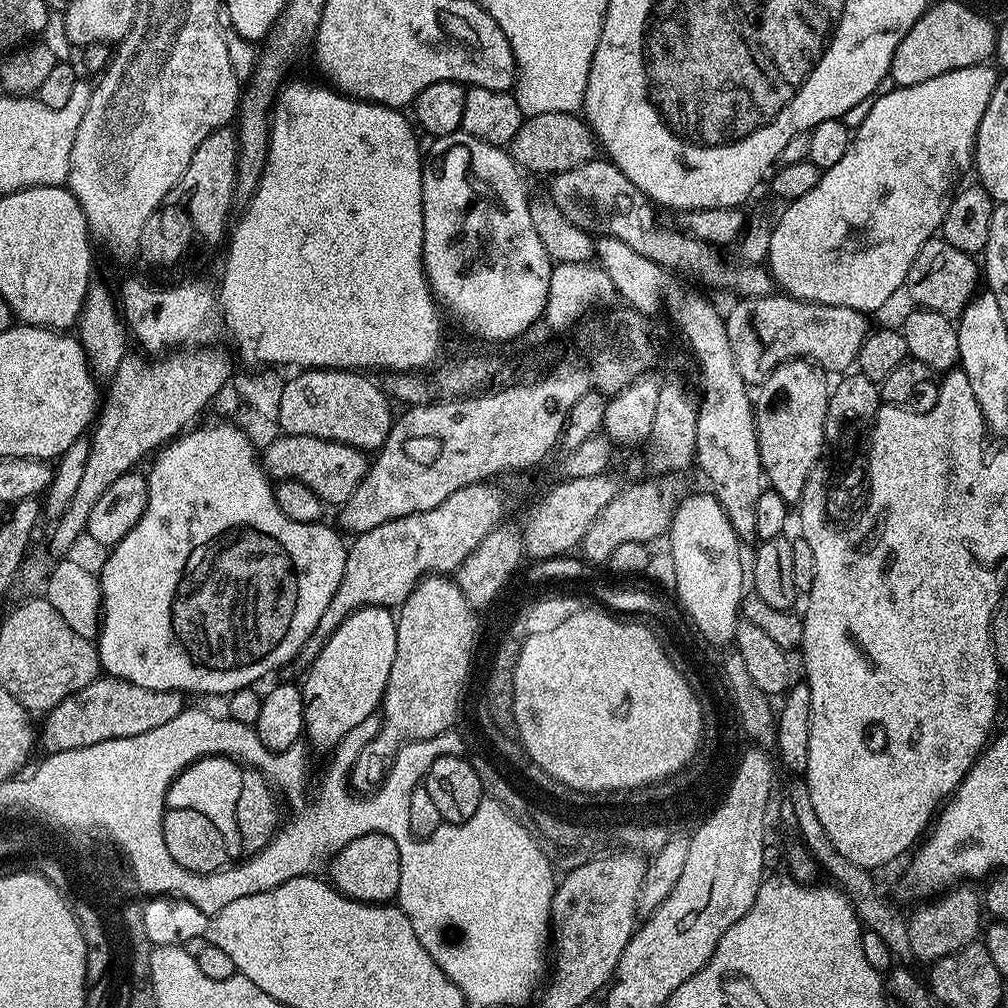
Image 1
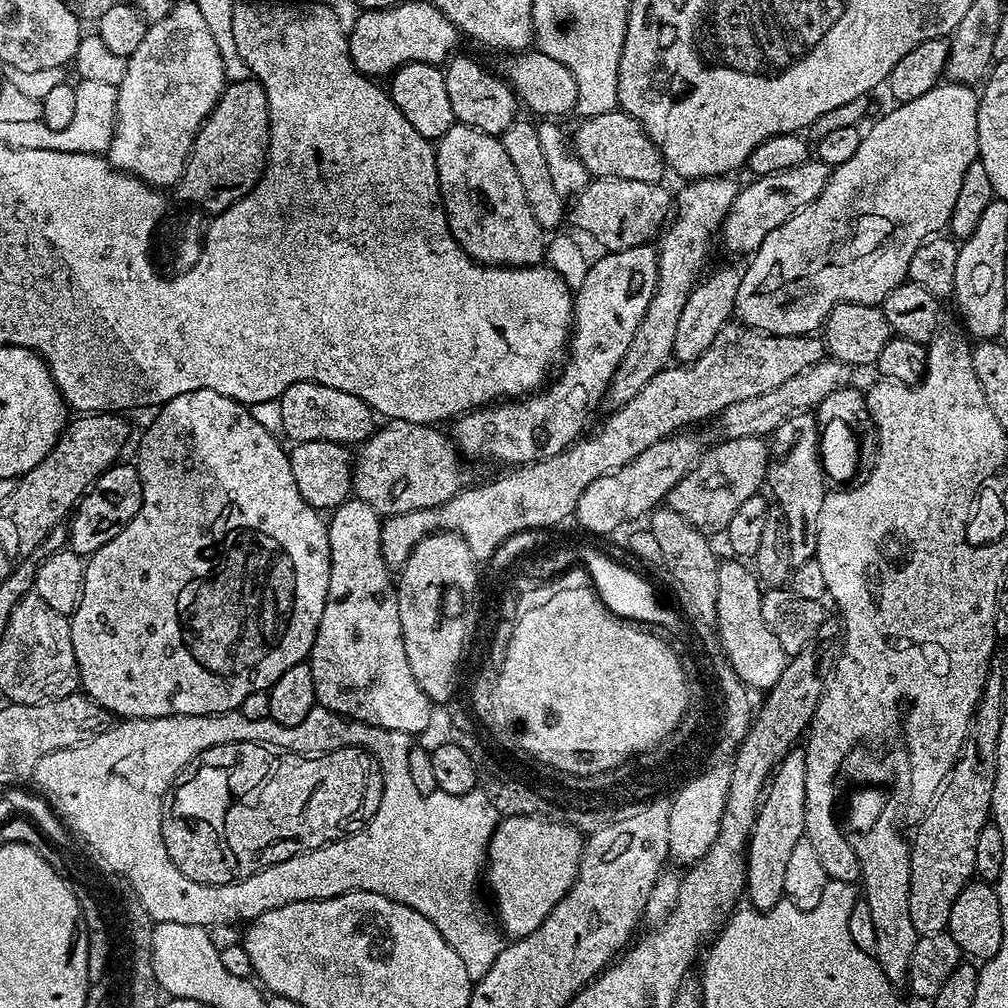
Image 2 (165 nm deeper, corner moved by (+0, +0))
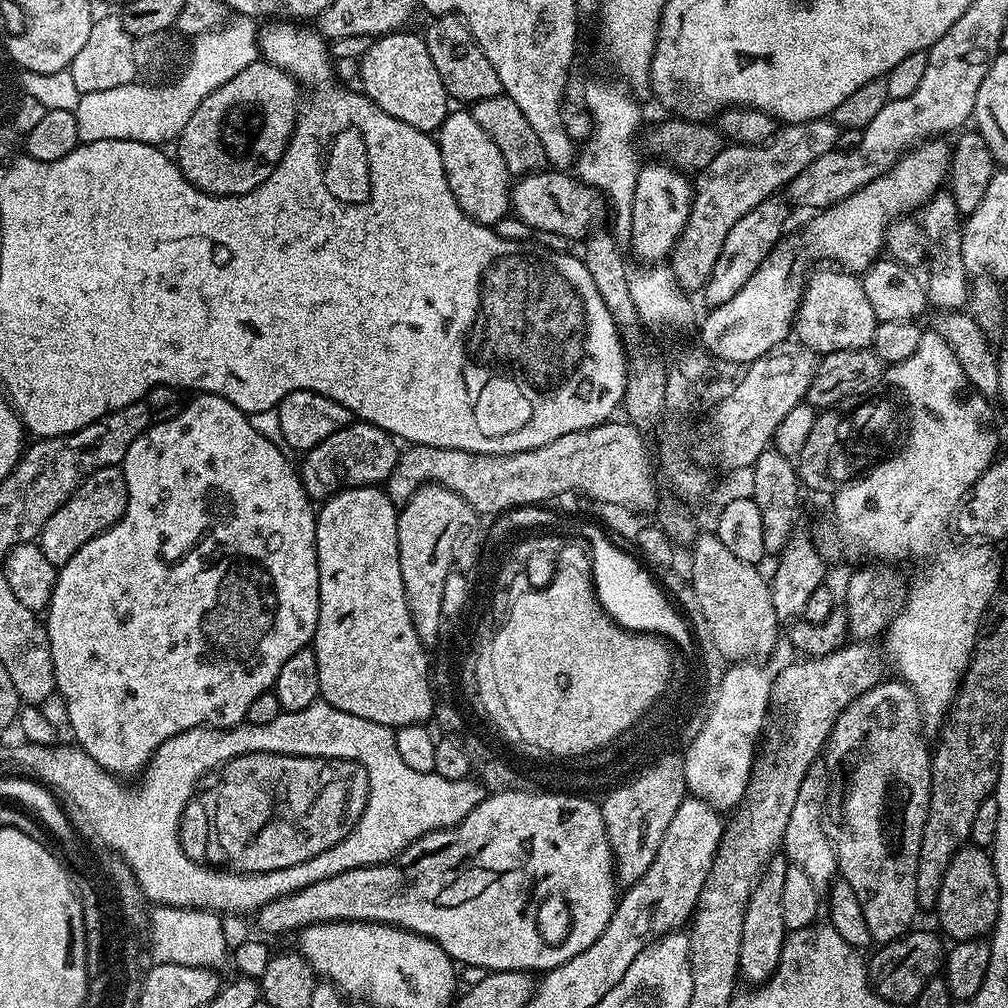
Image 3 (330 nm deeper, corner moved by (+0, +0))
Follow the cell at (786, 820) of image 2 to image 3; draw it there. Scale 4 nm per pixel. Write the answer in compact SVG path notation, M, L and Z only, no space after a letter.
M777 854L760 873L760 881L746 902L746 914L742 918L742 946L738 950L740 976L748 979L752 986L769 980L782 958L782 946L786 929L782 922L782 889L786 883L786 870L790 864L783 855Z

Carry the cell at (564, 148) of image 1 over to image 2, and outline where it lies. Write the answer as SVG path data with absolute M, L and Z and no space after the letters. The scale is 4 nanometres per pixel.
M623 110L590 116L579 121L576 133L571 133L576 157L586 166L592 178L626 178L634 182L661 183L665 178L664 156L654 146L646 130L631 114Z

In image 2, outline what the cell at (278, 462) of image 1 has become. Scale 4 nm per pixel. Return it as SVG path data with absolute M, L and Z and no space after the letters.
M388 420L381 423L377 427L376 431L359 445L358 451L354 456L354 463L352 466L352 485L351 491L354 493L355 499L366 502L366 506L370 506L375 510L381 518L387 518L390 516L397 516L398 514L406 514L410 510L426 510L427 508L437 508L439 504L444 504L450 498L457 496L459 492L464 491L469 487L470 480L468 480L468 468L469 465L462 459L455 443L447 435L444 436L440 433L441 429L436 426L429 426L426 424L415 424L414 422L406 422L405 420Z

